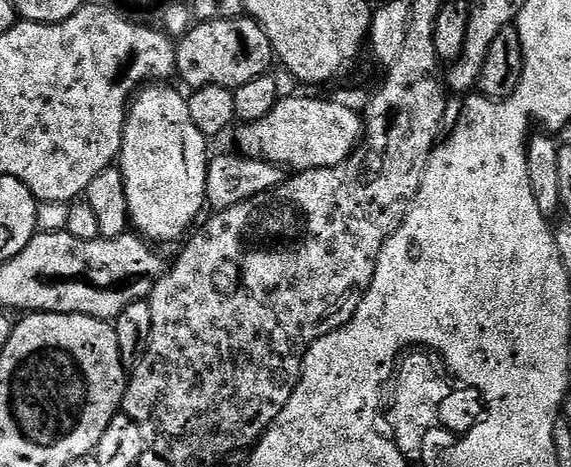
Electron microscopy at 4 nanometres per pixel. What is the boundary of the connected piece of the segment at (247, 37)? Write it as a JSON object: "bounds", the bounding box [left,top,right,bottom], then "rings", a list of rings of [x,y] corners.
{"bounds":[176,17,276,89],"rings":[[[249,17],[225,19],[224,21],[208,21],[207,23],[195,22],[186,34],[177,40],[176,65],[178,66],[177,78],[182,78],[187,83],[187,88],[207,87],[220,85],[231,89],[252,81],[252,77],[260,77],[271,70],[270,62],[275,62],[276,56],[264,29]]]}

